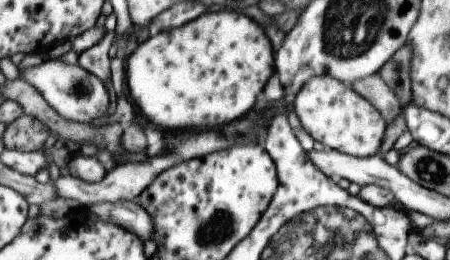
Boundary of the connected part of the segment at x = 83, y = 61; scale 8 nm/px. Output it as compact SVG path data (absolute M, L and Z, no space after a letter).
M115 30L106 31L102 40L78 55L78 66L87 73L96 75L100 82L110 78L109 58L114 51L112 37Z

